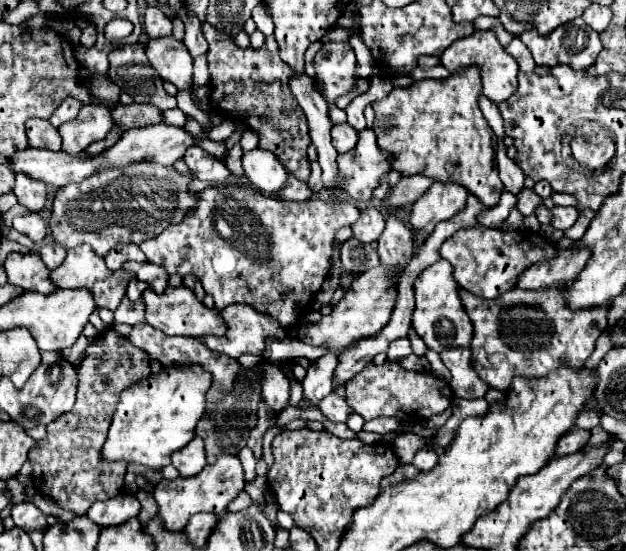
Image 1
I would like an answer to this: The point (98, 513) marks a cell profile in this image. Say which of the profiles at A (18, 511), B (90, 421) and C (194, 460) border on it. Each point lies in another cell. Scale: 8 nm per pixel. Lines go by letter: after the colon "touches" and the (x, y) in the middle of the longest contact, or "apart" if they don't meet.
A: apart
B: touches (103, 500)
C: apart

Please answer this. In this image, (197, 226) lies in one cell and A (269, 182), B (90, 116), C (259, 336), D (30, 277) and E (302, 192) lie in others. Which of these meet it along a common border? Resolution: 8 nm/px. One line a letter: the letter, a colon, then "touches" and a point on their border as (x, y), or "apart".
A: touches (260, 191)
B: apart
C: touches (259, 311)
D: apart
E: touches (292, 200)

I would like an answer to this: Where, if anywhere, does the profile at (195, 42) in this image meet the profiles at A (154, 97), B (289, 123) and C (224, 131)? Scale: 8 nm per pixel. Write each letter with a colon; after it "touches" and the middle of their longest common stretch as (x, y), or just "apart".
A: apart
B: touches (204, 38)
C: apart

